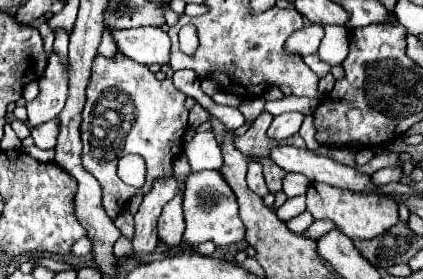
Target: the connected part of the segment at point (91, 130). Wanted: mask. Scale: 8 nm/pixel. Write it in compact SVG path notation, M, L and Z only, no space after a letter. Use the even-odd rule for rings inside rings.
M118 53L116 59L106 59L102 55L94 59L82 113L84 121L80 127L84 143L82 161L84 169L102 185L102 205L112 221L124 211L130 197L146 195L156 179L174 175L172 161L182 153L184 133L188 129L188 109L184 101L186 95L178 91L172 81L158 81L146 65L134 63L122 53ZM124 153L138 153L146 161L148 175L140 189L126 185L116 175L116 165Z

